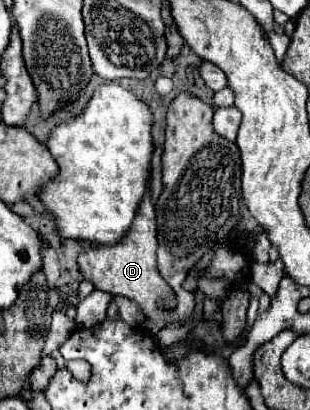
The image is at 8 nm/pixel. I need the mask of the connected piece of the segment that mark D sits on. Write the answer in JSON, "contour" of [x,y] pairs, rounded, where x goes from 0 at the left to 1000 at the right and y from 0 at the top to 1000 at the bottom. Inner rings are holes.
{"contour":[[[471,463],[465,483],[452,488],[452,502],[439,512],[439,527],[426,537],[426,551],[413,566],[394,576],[394,590],[374,595],[335,595],[335,600],[303,600],[277,615],[252,620],[252,649],[258,663],[284,688],[297,688],[316,707],[361,712],[381,722],[406,722],[458,756],[471,756],[477,776],[510,776],[523,766],[542,766],[542,756],[510,756],[510,727],[535,717],[535,707],[555,707],[535,683],[510,668],[503,659],[503,522],[497,522],[497,498],[484,483],[484,463]]]}

